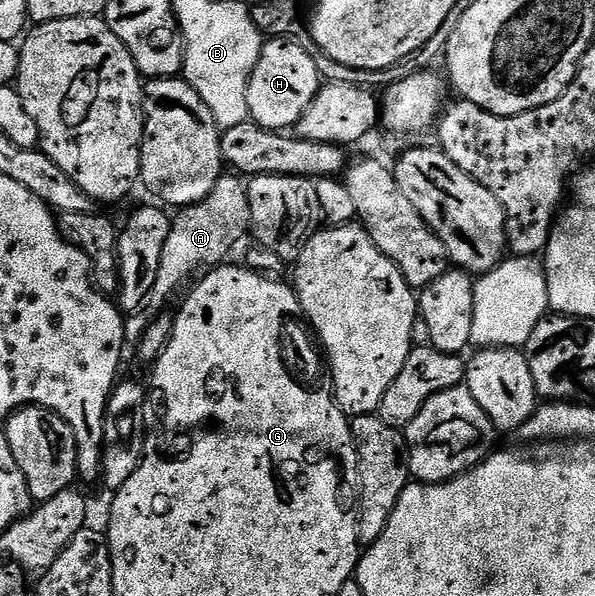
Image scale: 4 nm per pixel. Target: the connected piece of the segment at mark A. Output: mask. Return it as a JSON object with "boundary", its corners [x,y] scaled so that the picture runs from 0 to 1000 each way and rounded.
{"boundary":[[[397,292],[371,294],[346,336],[311,346],[297,359],[291,364],[286,393],[272,416],[261,480],[245,493],[245,503],[210,535],[208,562],[213,572],[232,574],[239,569],[257,535],[277,522],[274,518],[296,485],[336,450],[356,450],[375,441],[387,416],[410,393],[415,394],[424,367],[415,307]]]}

